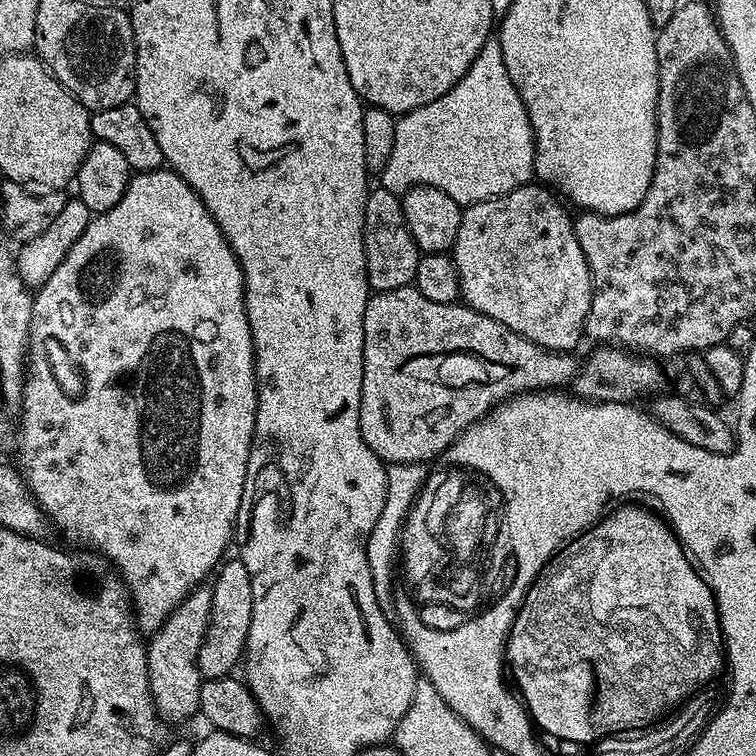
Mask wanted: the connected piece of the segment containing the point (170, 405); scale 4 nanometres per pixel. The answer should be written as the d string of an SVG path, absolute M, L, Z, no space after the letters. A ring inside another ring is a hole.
M163 167L163 168L156 168L156 169L155 169L155 170L154 170L154 171L153 171L153 172L137 172L137 173L135 173L135 175L133 175L133 176L132 176L132 177L131 177L131 179L129 179L129 181L128 181L128 185L127 185L127 186L126 186L126 190L125 190L125 191L124 191L124 196L123 196L123 198L121 198L121 200L119 200L119 201L118 201L118 203L116 203L116 205L114 205L114 207L112 207L112 208L111 208L111 209L110 209L110 210L106 210L106 211L105 211L105 212L98 212L98 213L95 213L95 215L93 215L93 218L92 218L92 221L90 221L90 223L89 223L89 224L88 224L88 225L87 225L87 226L86 226L86 230L82 230L82 238L78 238L78 242L74 242L74 246L70 246L70 254L66 254L66 258L62 258L62 266L58 266L58 270L54 270L54 274L50 274L50 278L49 278L49 279L48 279L48 280L47 280L47 282L45 282L45 283L44 283L44 284L41 284L41 285L39 285L39 288L38 288L38 291L37 291L37 292L36 292L36 293L35 293L35 296L34 296L34 299L33 299L33 301L32 301L32 334L31 334L31 337L30 337L30 352L31 352L31 355L32 355L32 356L33 356L33 357L34 357L34 360L35 360L35 356L36 356L36 369L34 369L34 370L33 370L33 372L32 372L32 369L31 369L31 372L30 372L30 375L29 375L29 376L28 376L28 377L27 377L27 380L26 380L26 381L25 381L25 384L24 384L24 410L23 410L23 413L22 413L22 423L21 423L21 426L20 426L20 435L19 435L19 437L18 437L18 453L19 453L19 452L20 452L20 464L21 464L21 465L20 465L20 464L19 464L19 467L20 467L20 468L21 468L21 469L22 469L22 475L23 475L23 477L24 477L24 483L25 483L25 484L27 484L27 485L28 485L28 488L29 488L29 490L31 490L31 492L32 492L32 494L33 494L33 496L35 496L35 497L36 497L36 503L37 503L37 504L39 504L39 505L40 505L40 509L41 509L41 510L43 510L43 511L44 511L44 514L45 514L45 517L47 517L47 519L48 519L48 520L49 520L49 521L52 521L52 520L56 520L56 524L57 524L57 526L58 526L58 527L60 527L60 528L65 528L65 530L66 530L66 531L68 531L68 532L69 532L69 534L70 534L70 535L72 535L72 536L77 536L77 538L78 538L78 539L80 539L80 540L85 540L85 542L86 542L86 543L88 543L88 544L93 544L93 546L94 546L94 547L96 547L96 548L97 548L97 550L98 550L98 551L100 551L100 552L105 552L105 554L104 554L104 553L100 553L100 554L103 554L103 555L104 555L104 556L105 556L105 557L107 557L107 559L108 559L108 560L109 560L109 561L111 561L111 560L110 560L110 559L112 559L112 560L113 560L113 562L114 562L114 563L116 563L116 564L117 564L117 566L118 566L118 567L120 567L120 569L118 569L118 570L119 570L119 573L120 573L120 574L121 574L121 577L122 577L122 579L123 579L123 581L124 581L124 583L125 583L125 584L126 584L126 585L128 585L128 589L129 589L129 593L130 593L130 598L131 598L131 601L132 601L132 602L133 602L133 605L134 605L134 608L135 608L135 612L134 612L134 616L135 616L135 619L136 619L136 621L137 621L137 625L138 625L138 626L139 626L139 627L140 627L140 628L141 628L141 629L142 629L142 630L143 630L143 631L146 631L146 632L153 632L153 631L156 631L156 630L157 630L157 629L159 629L159 628L160 628L160 626L161 626L161 624L162 624L162 622L163 622L163 621L164 621L164 620L165 620L165 619L166 619L166 617L168 617L168 616L169 616L169 614L170 614L170 613L171 613L171 612L172 612L172 611L173 611L173 609L175 609L175 608L176 608L176 607L177 607L177 605L179 605L179 604L180 604L180 603L181 603L181 601L183 601L183 600L184 600L184 599L185 599L185 597L187 597L187 596L188 596L188 595L189 595L189 593L191 593L191 592L192 592L192 590L193 590L193 589L195 589L195 588L196 588L196 586L197 586L197 585L199 585L199 584L201 584L201 583L203 583L203 582L204 582L204 581L205 581L205 580L206 580L206 579L207 579L207 577L208 577L208 576L206 576L206 575L208 575L208 574L209 574L209 572L210 572L210 569L212 569L212 568L213 568L213 567L214 567L214 566L215 566L215 565L216 565L216 564L217 564L217 562L218 562L218 560L219 560L219 559L220 559L220 558L221 558L221 556L222 556L222 552L223 552L223 550L224 550L224 548L225 548L225 546L226 546L226 542L227 542L227 541L228 541L228 543L229 543L229 542L230 542L230 541L231 541L231 538L232 538L232 533L233 533L233 530L234 530L234 527L235 527L235 525L236 525L236 518L237 518L237 512L238 512L238 506L240 506L240 505L241 505L241 498L242 498L242 490L243 490L243 489L244 489L244 486L245 486L245 482L246 482L246 466L247 466L247 465L248 465L248 459L249 459L249 458L250 458L250 450L251 450L251 449L252 449L252 435L253 435L253 434L254 434L254 422L255 422L255 421L256 421L256 407L257 407L257 406L258 406L258 398L257 398L257 397L256 397L256 351L255 351L255 350L254 350L254 346L253 346L253 345L252 345L252 335L251 335L251 334L250 334L250 322L249 322L249 321L248 321L248 311L247 311L247 310L246 310L246 306L245 306L245 305L244 305L244 271L243 271L243 270L242 270L242 269L240 269L240 259L238 259L238 258L237 258L237 257L236 257L236 255L235 255L235 254L234 254L234 250L233 250L233 249L232 249L232 248L231 248L231 247L230 247L230 245L229 245L229 244L228 244L228 240L227 240L227 238L226 238L226 237L225 237L225 236L224 236L224 235L223 235L223 234L222 234L222 230L221 230L221 229L220 229L220 227L219 227L219 226L218 226L218 222L214 222L214 218L213 218L213 217L212 217L212 216L211 216L211 214L210 214L210 213L208 213L208 211L207 211L207 210L206 210L206 206L205 206L205 205L204 205L204 203L203 203L203 202L202 202L202 201L200 201L200 195L199 195L199 194L198 194L198 193L197 193L197 192L195 192L195 191L194 191L194 190L193 190L193 189L192 189L192 188L191 188L191 187L190 187L190 186L189 186L189 185L188 185L188 183L187 183L187 182L185 182L185 180L184 180L184 179L182 179L182 178L181 178L181 176L180 176L180 175L179 175L179 174L177 174L177 172L173 172L173 171L171 171L171 170L169 170L169 169L168 169L168 168L167 168L167 167ZM64 355L68 355L68 360L69 360L69 362L70 362L70 363L72 363L72 364L73 364L73 366L74 366L74 367L76 367L76 368L77 368L77 370L78 370L78 371L80 371L80 376L81 376L81 378L82 378L82 379L84 379L84 380L85 380L85 382L84 382L84 384L80 384L80 385L78 385L78 386L77 386L77 388L76 388L76 392L71 392L71 390L70 390L70 389L68 389L68 388L67 388L67 386L66 386L66 385L64 385L64 384L60 384L60 364L59 364L59 362L58 362L58 361L56 361L56 360L60 360L60 359L62 359L62 358L63 358L63 356L64 356Z

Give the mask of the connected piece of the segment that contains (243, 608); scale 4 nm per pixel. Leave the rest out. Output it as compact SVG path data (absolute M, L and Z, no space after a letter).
M232 558L212 582L211 616L206 638L198 654L198 666L204 680L231 676L237 671L247 649L250 621L253 618L252 575L238 558Z

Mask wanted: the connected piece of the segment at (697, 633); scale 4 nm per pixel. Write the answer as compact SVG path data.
M624 508L624 512L616 512L616 520L612 524L604 524L604 528L596 528L592 536L584 536L584 540L576 540L544 576L540 576L540 584L532 588L532 596L528 596L528 604L524 604L524 612L520 612L520 620L516 620L516 632L512 632L512 664L516 664L516 676L520 676L520 684L524 684L524 696L528 696L528 704L532 704L532 712L536 712L536 720L544 724L544 728L552 728L556 736L568 736L568 740L592 740L592 736L604 736L604 732L624 732L624 728L640 728L640 724L652 724L652 718L662 718L664 712L672 712L672 708L684 708L688 712L688 729L695 731L695 723L700 720L716 720L716 704L672 704L672 700L680 700L680 696L688 696L692 688L700 688L700 684L708 684L716 672L720 672L720 628L716 628L716 600L718 593L712 579L706 575L702 566L696 567L696 576L692 576L692 568L684 564L684 556L690 550L680 532L670 522L667 514L664 524L656 520L656 516L644 516L640 508Z

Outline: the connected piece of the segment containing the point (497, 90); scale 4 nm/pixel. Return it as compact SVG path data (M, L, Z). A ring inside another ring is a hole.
M490 38L478 58L474 58L470 70L442 98L434 98L434 102L426 102L426 106L418 106L418 110L410 110L397 119L394 150L390 153L390 162L378 174L378 184L397 194L419 184L430 186L442 190L442 194L450 194L461 206L467 206L518 190L533 179L535 170L536 135L532 132L528 110L510 78L499 39Z

